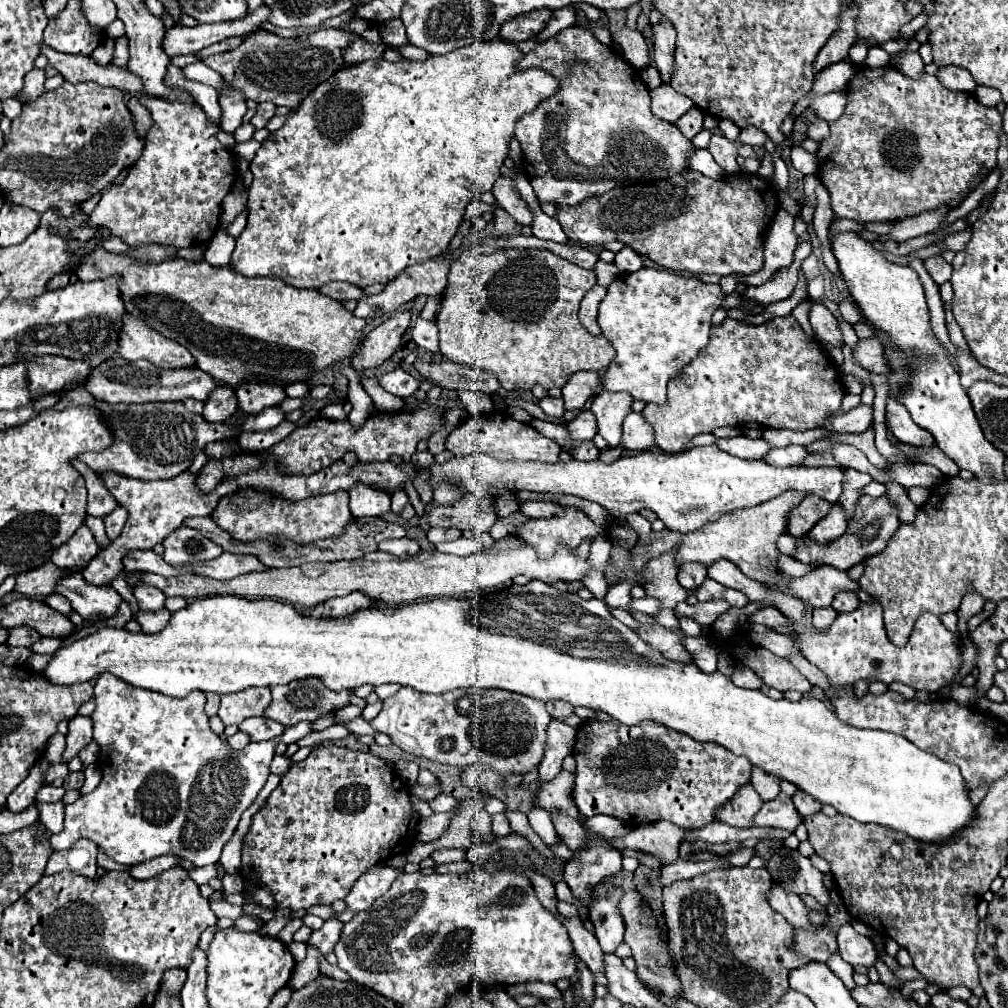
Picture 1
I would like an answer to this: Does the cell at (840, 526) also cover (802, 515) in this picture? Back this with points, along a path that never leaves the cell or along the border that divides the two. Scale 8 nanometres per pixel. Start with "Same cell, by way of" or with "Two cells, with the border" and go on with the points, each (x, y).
Two cells, with the border (807, 536), (808, 531), (820, 519), (823, 519), (835, 504)

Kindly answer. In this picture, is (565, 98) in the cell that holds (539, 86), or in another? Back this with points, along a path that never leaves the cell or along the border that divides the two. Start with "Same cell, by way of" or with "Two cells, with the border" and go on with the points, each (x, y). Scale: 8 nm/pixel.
Two cells, with the border (537, 107), (542, 101), (553, 97), (558, 92), (559, 79), (552, 75), (552, 73), (548, 73), (545, 69), (536, 67)

